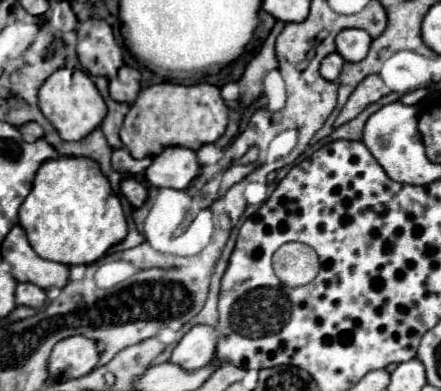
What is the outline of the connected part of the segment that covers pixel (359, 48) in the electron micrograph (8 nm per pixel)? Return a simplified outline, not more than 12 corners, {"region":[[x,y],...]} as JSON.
{"region":[[360,28],[336,36],[336,52],[346,62],[360,62],[370,50],[372,38]]}

